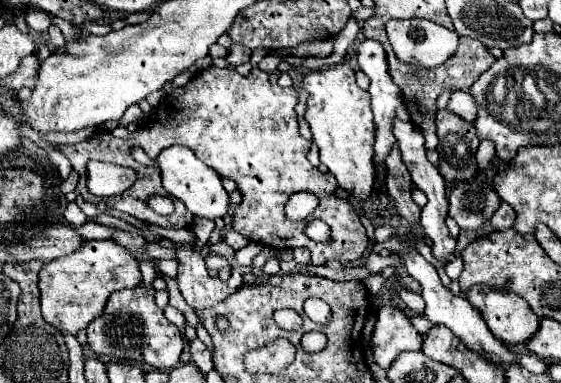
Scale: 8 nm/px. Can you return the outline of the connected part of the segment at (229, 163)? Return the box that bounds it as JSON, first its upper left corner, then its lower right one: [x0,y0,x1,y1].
[59,65,369,265]

